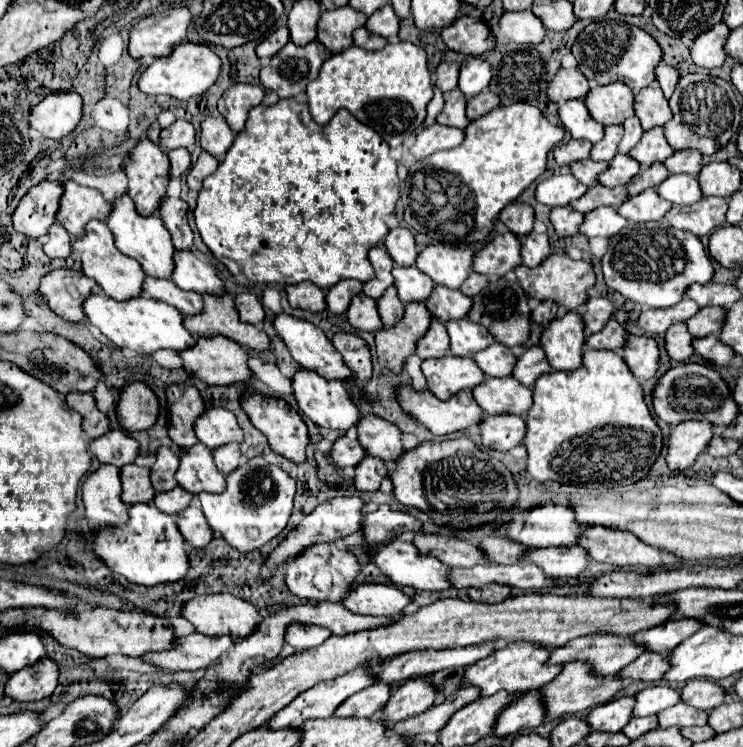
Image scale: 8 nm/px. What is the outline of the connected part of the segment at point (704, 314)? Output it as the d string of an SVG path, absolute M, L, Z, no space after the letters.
M706 306L698 312L698 316L694 316L694 320L688 320L686 324L694 338L704 338L710 334L720 334L724 322L726 322L724 306Z

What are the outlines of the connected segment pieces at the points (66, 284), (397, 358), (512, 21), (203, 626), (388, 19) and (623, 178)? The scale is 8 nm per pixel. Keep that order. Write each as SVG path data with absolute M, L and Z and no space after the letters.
M58 268L46 274L40 282L40 294L46 298L48 306L68 322L82 322L84 302L96 286L94 280L84 276L80 270Z
M408 304L406 316L394 328L382 328L376 332L376 352L380 364L400 374L406 358L414 354L416 342L426 334L430 320L432 316L426 304Z
M504 12L500 18L500 30L496 32L498 42L516 44L540 44L546 36L546 26L534 12Z
M230 594L194 596L192 600L188 600L182 606L180 616L186 618L188 622L192 622L194 628L196 628L196 632L200 632L200 634L206 634L206 636L222 636L222 634L228 634L228 636L232 636L234 642L246 638L262 622L262 616L258 614L258 610L250 602L240 600L236 596L230 596Z
M386 4L368 18L366 28L374 34L380 34L386 38L396 38L398 30L400 30L400 18L396 16L394 8L390 4Z
M618 154L610 162L608 172L604 172L600 176L600 184L602 186L610 186L610 188L620 186L620 184L628 184L638 172L640 172L640 164L634 158L624 156L624 154Z

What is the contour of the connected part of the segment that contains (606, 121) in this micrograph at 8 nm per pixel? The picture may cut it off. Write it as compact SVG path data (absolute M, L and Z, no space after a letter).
M620 80L592 88L584 102L590 116L604 126L622 124L626 118L634 116L634 92Z

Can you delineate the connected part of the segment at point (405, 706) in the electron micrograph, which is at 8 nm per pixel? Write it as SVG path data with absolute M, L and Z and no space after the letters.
M410 678L390 696L386 708L382 708L382 722L392 726L410 716L418 716L436 702L436 696L438 690L434 686L420 678Z

